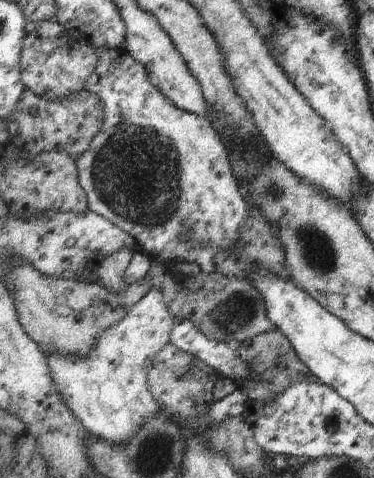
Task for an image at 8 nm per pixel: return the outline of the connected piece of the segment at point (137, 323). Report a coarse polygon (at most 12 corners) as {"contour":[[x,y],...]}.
{"contour":[[153,287],[88,355],[46,356],[89,434],[127,444],[175,316]]}

